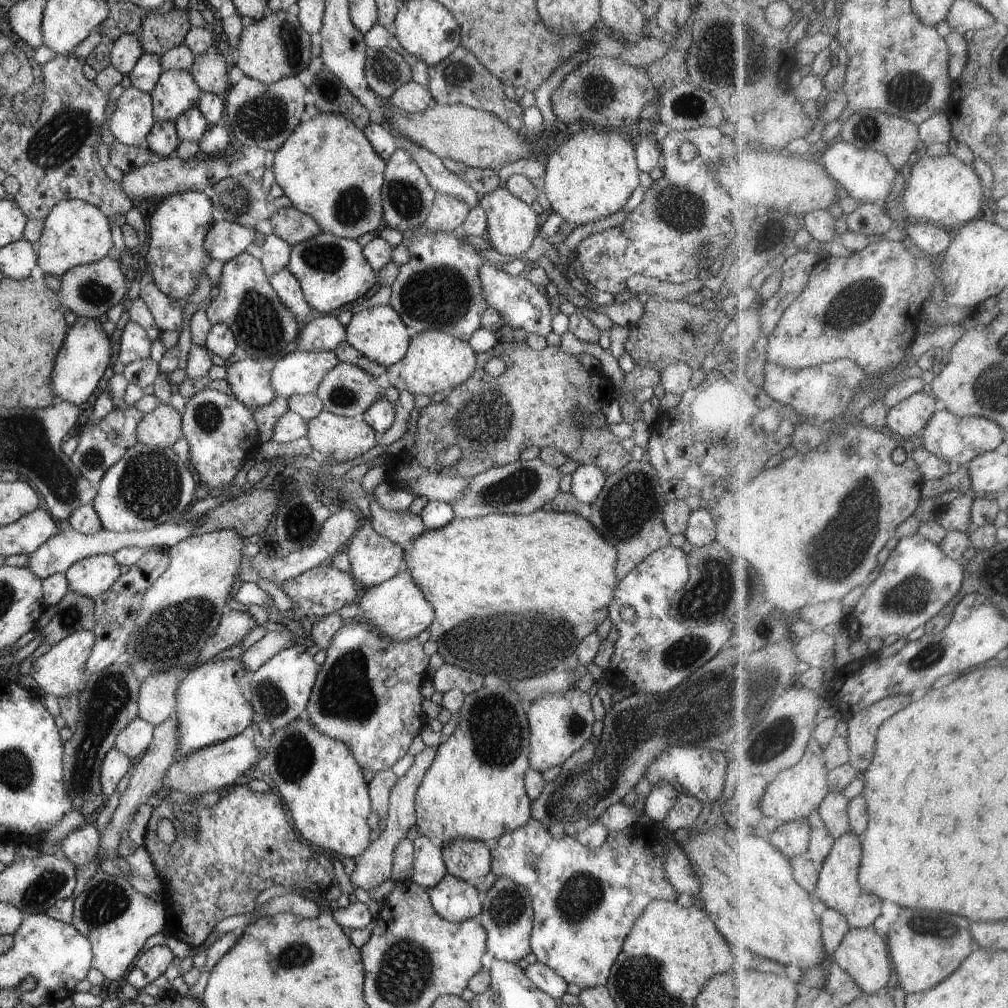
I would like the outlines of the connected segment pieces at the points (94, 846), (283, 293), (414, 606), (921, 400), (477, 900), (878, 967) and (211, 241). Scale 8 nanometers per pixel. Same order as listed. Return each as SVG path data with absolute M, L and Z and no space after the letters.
M94 819L71 832L62 842L60 852L76 867L94 862L99 856L99 832Z
M283 268L269 277L269 283L279 296L280 302L302 324L302 318L308 316L312 308L305 299L298 279L287 268Z
M408 568L396 573L396 576L362 591L357 603L362 619L376 627L376 630L390 640L401 641L418 637L435 619L435 608L426 600L424 593L412 578Z
M917 392L889 411L888 426L896 436L914 438L927 428L941 407L939 398L933 392Z
M448 872L428 891L435 911L448 922L459 923L482 912L483 894L469 881L456 878Z
M875 925L868 928L853 928L842 941L833 956L833 961L840 963L864 988L865 992L872 995L878 990L886 988L892 978L892 963L890 960L889 942Z
M227 220L215 221L206 235L204 248L212 259L226 262L244 253L249 244L259 240L260 236L254 228Z

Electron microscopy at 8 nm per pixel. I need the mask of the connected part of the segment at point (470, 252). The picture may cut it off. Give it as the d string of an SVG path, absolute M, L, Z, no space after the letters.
M406 229L402 232L410 260L399 266L399 274L391 284L389 305L400 315L409 330L442 330L456 338L469 341L480 328L481 316L488 308L483 297L480 267L492 264L480 256L476 247L467 243L460 231L434 232Z

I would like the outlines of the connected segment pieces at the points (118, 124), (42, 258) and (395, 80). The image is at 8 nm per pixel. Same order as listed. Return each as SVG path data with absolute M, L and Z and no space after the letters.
M132 86L124 89L108 115L115 140L128 146L145 146L155 122L151 93Z
M61 200L43 221L37 264L45 275L62 276L75 266L95 263L106 257L113 247L109 218L99 208L83 200Z
M367 46L365 77L367 85L386 101L397 88L413 80L412 69L404 57L386 47Z

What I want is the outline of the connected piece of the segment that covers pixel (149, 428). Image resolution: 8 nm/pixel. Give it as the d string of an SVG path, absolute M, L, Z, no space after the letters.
M170 404L146 413L137 426L137 439L151 447L165 449L183 437L181 415Z

